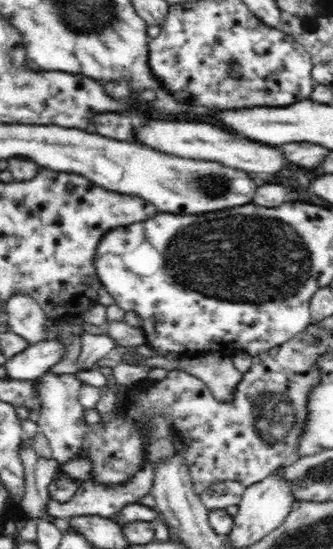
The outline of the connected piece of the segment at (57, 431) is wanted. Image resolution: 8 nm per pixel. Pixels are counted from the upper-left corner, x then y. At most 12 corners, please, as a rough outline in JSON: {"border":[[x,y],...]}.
{"border":[[74,374],[37,382],[36,424],[60,467],[83,451],[83,384]]}

